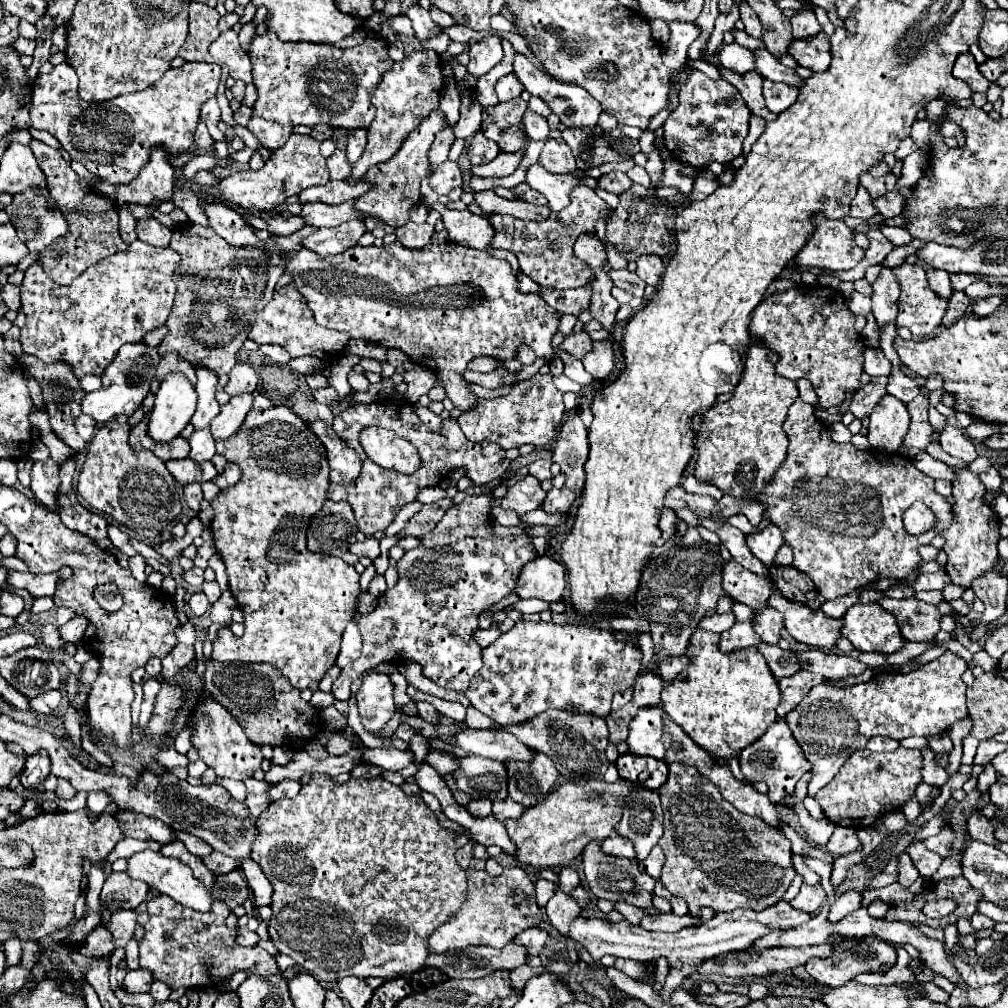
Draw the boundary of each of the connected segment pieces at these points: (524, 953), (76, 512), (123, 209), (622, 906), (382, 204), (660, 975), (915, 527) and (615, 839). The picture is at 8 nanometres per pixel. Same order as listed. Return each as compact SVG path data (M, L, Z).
M510 942L502 950L492 950L490 946L470 946L468 950L448 950L448 954L432 954L428 958L428 966L442 970L450 978L484 978L488 974L494 974L498 970L514 970L522 966L528 960L528 950L524 946L518 946Z
M74 452L66 462L60 464L60 487L57 494L58 514L62 523L71 530L78 530L88 534L92 540L106 538L106 518L86 510L78 500L73 486L73 476L76 472L76 458Z
M128 202L118 204L118 208L120 208L120 236L122 236L124 242L130 244L138 238L136 236L136 218L132 216Z
M618 902L618 904L616 904L616 910L626 918L626 922L636 924L636 926L640 926L642 918L646 916L644 910L640 910L640 908L636 908L636 906L630 906L630 904L626 904L626 902Z
M440 108L432 110L432 114L428 118L424 118L426 122L420 124L400 146L400 150L388 160L388 162L380 162L376 166L372 166L372 170L368 170L368 174L364 176L364 180L374 182L374 190L366 192L362 198L358 198L356 208L360 212L364 212L366 216L374 216L380 218L382 222L386 222L388 226L404 226L408 222L408 210L420 202L420 182L424 176L430 174L430 160L428 160L428 150L434 142L434 134L438 130L444 128L444 112Z
M660 957L659 959L657 959L656 965L656 984L654 984L653 990L655 993L659 994L666 980L666 976L668 975L669 966L668 961L664 957Z
M916 502L912 504L906 512L904 512L904 528L910 534L920 534L920 532L928 532L930 528L934 528L934 514L932 510L928 510L924 504Z
M614 832L604 840L602 850L612 856L624 856L630 860L636 858L636 850L632 850L632 842L628 842L628 838L620 838L620 834L614 834Z

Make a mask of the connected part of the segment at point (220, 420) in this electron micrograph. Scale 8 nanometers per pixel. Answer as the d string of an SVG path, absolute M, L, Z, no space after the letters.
M240 394L230 398L230 402L220 408L220 414L210 424L212 436L216 440L232 436L240 428L250 410L252 410L252 394Z

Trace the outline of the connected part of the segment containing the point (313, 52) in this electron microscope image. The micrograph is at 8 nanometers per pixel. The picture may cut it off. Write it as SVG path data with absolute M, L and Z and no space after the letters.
M266 32L264 36L254 36L248 54L252 58L258 100L246 126L270 150L284 146L296 124L312 128L326 124L348 132L368 128L376 116L370 96L382 74L394 64L388 56L388 44L372 36L360 46L336 48L332 44L280 42L276 34Z

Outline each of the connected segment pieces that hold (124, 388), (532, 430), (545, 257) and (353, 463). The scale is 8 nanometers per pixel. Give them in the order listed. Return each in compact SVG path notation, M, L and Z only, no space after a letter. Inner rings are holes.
M144 342L122 346L120 354L116 354L114 362L102 374L102 382L104 382L102 388L96 392L88 392L82 398L82 412L92 416L96 422L108 422L118 414L128 414L128 416L134 414L136 408L146 398L146 394L150 392L150 382L154 380L158 360L160 360L158 350L148 348Z
M536 374L530 380L518 382L512 386L510 394L496 398L496 400L480 400L476 410L464 412L458 418L458 424L462 432L472 442L496 442L500 448L520 448L522 444L534 444L534 446L546 446L554 434L558 424L564 418L564 402L562 392L554 386L552 374Z
M580 184L580 186L576 186L576 190L572 190L570 204L564 210L554 212L554 224L552 224L552 220L544 220L544 222L538 222L538 226L534 226L534 224L528 224L514 216L502 216L502 214L486 214L486 216L494 228L494 236L492 236L494 248L512 250L518 256L522 272L526 276L530 276L534 282L548 286L548 288L564 290L564 288L578 288L578 286L588 284L592 274L590 274L588 266L584 266L584 262L580 262L574 256L572 246L574 246L578 234L582 232L582 228L594 228L594 222L604 212L610 212L610 206L590 186ZM534 234L542 234L544 240L536 238Z
M314 420L308 426L326 446L328 464L330 464L330 482L340 484L340 486L346 482L352 482L356 478L356 474L360 474L360 470L362 470L356 450L350 450L350 446L346 442L342 442L336 436L336 432L332 428L328 428L322 420Z

